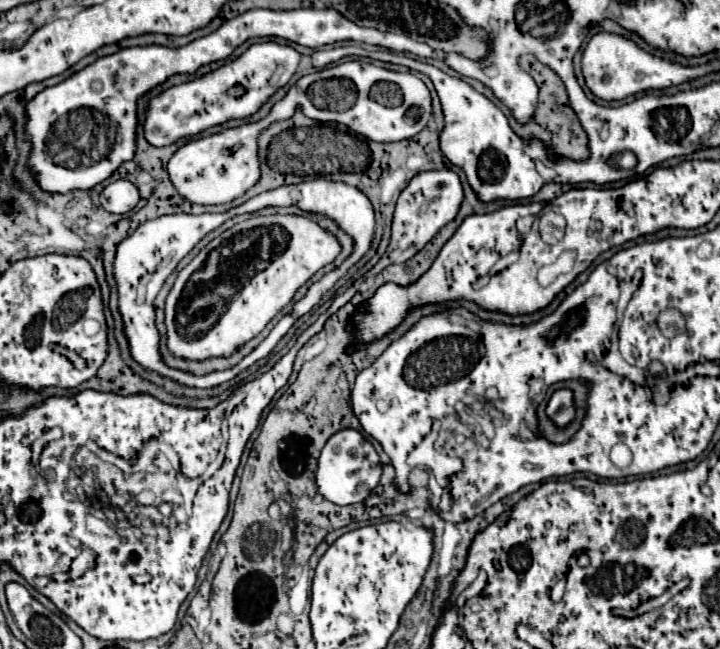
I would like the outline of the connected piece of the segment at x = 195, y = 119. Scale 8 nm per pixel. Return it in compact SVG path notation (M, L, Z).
M274 41L258 43L216 71L200 79L170 87L154 97L150 101L144 137L154 147L166 147L184 137L194 137L214 125L222 125L230 119L252 117L280 87L292 79L300 60L301 54L290 45L278 45Z

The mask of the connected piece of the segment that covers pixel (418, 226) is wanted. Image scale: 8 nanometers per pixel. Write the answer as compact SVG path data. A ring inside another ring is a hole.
M440 169L440 171L418 173L398 197L394 221L392 221L392 241L388 245L386 255L378 261L378 265L370 273L378 275L388 265L406 263L410 257L414 257L418 251L422 251L424 245L430 243L434 239L434 235L456 217L462 201L464 201L462 181L454 171Z

